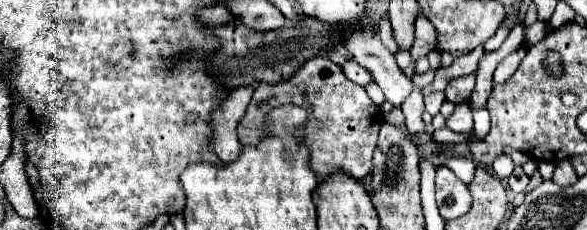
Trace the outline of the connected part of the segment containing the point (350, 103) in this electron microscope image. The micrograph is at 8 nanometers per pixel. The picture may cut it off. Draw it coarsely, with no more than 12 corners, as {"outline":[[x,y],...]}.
{"outline":[[327,56],[259,82],[237,124],[257,146],[275,106],[307,110],[317,178],[373,170],[383,112]]}

